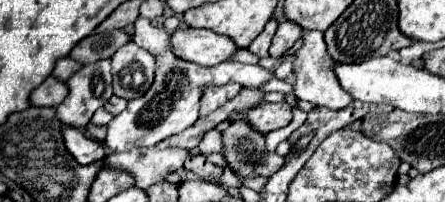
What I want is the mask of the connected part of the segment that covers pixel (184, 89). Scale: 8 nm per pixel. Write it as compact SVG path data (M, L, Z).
M137 17L133 25L135 43L139 47L145 47L157 59L157 75L153 87L143 97L129 101L127 109L121 115L113 117L113 121L107 125L105 145L115 153L131 151L135 147L153 147L159 141L191 127L199 119L199 99L201 87L205 87L205 83L225 85L229 81L235 81L243 87L263 87L269 79L275 77L269 69L263 69L259 65L225 61L215 67L197 67L197 63L185 63L183 59L175 59L175 55L169 55L169 33L163 27L155 27L143 17Z

